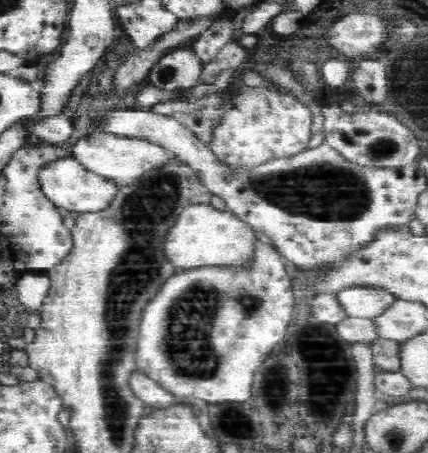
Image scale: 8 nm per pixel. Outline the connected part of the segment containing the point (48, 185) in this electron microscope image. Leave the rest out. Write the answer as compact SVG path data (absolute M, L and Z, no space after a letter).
M72 156L47 165L47 168L39 173L39 181L42 183L44 194L52 203L79 215L107 212L107 209L114 205L119 194L117 182L96 173L91 173Z

